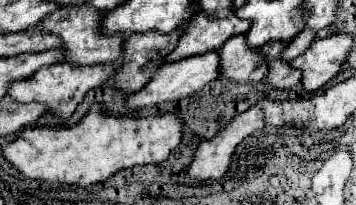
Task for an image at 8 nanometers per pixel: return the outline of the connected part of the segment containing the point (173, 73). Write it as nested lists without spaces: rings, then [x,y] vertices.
[[[206,51],[206,55],[194,55],[194,57],[174,61],[174,63],[164,63],[162,69],[154,75],[154,79],[150,79],[150,83],[142,91],[134,93],[128,99],[128,107],[130,109],[142,109],[142,107],[152,107],[158,103],[178,101],[178,99],[190,97],[192,93],[200,91],[210,81],[218,79],[218,75],[220,75],[220,59],[218,59],[216,51]]]

